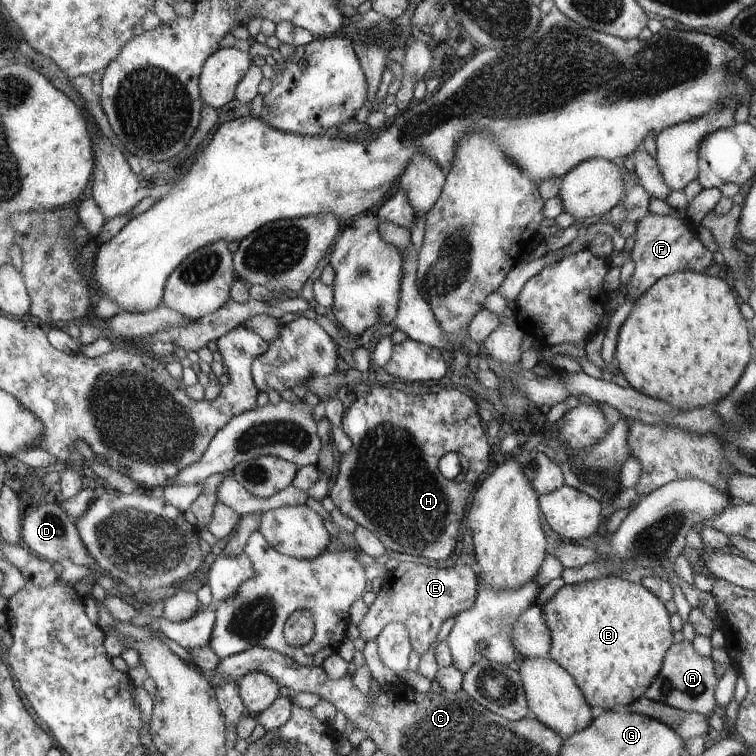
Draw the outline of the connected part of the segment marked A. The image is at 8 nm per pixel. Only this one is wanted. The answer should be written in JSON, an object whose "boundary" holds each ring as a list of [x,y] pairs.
{"boundary":[[[684,640],[674,643],[664,656],[662,670],[646,689],[645,696],[654,702],[709,718],[720,710],[719,705],[716,704],[717,684],[718,676],[714,674],[714,662],[710,658],[698,656],[692,648],[692,642]]]}

